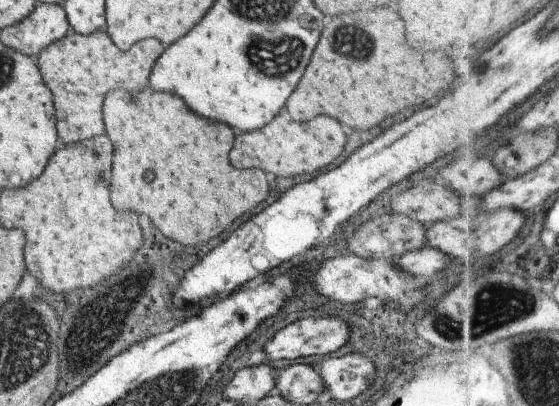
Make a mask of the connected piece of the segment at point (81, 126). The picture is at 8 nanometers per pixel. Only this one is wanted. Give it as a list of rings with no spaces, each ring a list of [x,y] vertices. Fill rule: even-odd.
[[[69,27],[64,38],[53,42],[35,58],[44,84],[53,94],[60,140],[64,144],[74,144],[86,138],[102,136],[102,102],[106,92],[114,88],[140,92],[146,86],[150,70],[162,52],[164,46],[158,40],[142,40],[136,46],[132,46],[128,54],[124,54],[114,46],[106,32],[97,31],[86,37]]]

